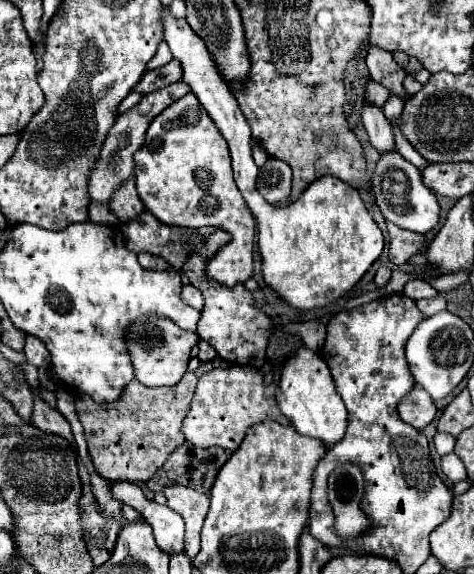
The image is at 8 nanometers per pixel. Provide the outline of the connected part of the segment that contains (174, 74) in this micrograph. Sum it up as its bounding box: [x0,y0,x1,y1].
[134,59,182,95]

